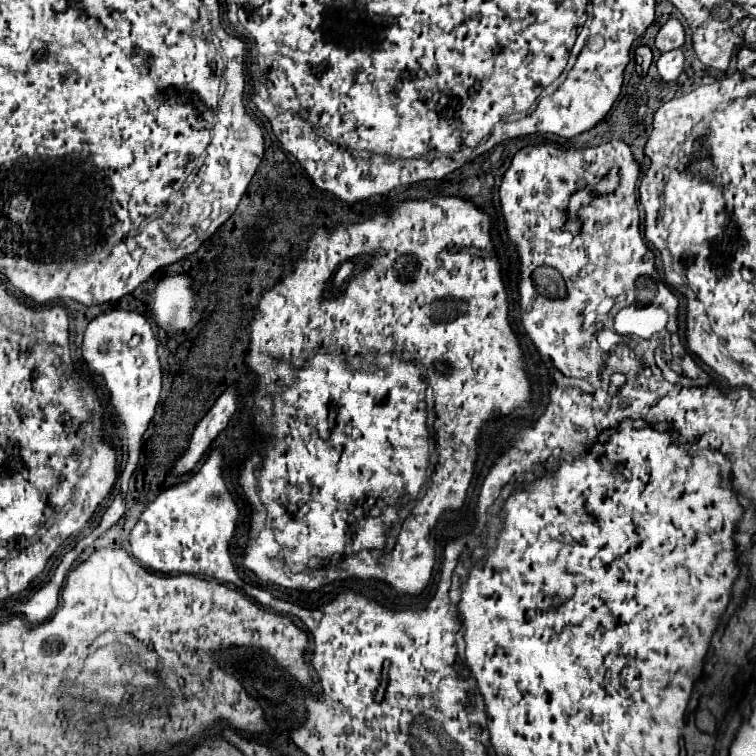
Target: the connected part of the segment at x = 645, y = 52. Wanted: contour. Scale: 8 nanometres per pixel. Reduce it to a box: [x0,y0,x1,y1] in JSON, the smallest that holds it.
[634,46,652,76]

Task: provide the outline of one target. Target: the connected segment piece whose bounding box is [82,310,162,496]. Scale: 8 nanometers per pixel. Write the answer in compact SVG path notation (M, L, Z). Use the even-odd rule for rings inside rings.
M112 310L108 314L100 314L88 324L84 332L82 358L86 360L90 372L104 376L104 382L112 396L110 402L114 410L122 416L122 422L126 426L128 464L120 474L122 496L126 494L126 484L136 470L140 450L142 450L142 436L156 412L158 398L160 398L162 368L160 368L156 348L158 348L158 340L154 336L150 322L142 314L130 312L130 310Z

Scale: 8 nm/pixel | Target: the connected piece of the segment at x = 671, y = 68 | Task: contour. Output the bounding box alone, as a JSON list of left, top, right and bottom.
[656,48,684,82]

